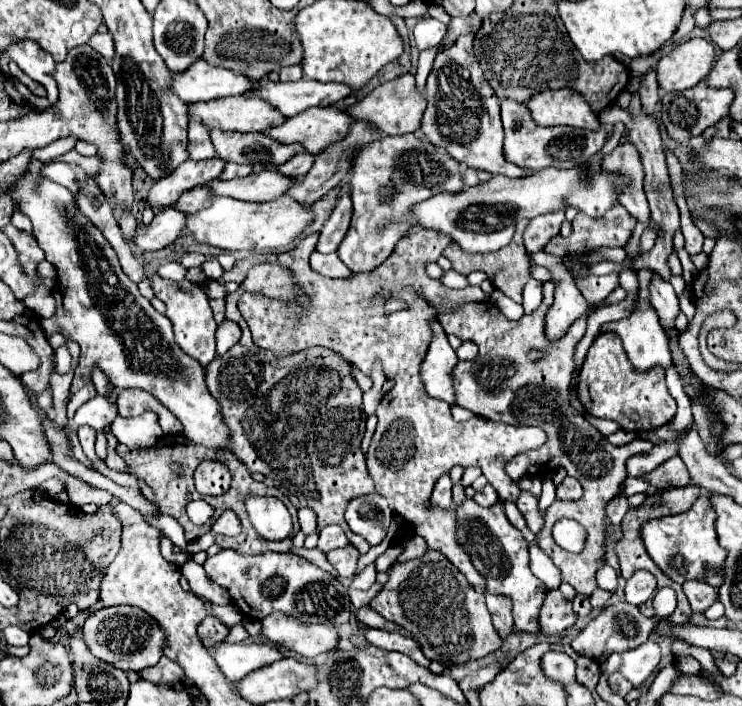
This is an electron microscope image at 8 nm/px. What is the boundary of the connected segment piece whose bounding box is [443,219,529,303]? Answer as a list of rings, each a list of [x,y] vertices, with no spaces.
[[[523,219],[523,221],[517,223],[513,241],[511,241],[507,247],[503,247],[501,251],[495,251],[495,253],[489,253],[489,255],[487,255],[487,253],[465,255],[457,245],[451,243],[451,245],[443,251],[443,255],[453,263],[453,269],[455,269],[457,273],[461,273],[461,275],[471,273],[473,269],[485,271],[495,289],[499,289],[501,293],[505,293],[507,297],[511,297],[515,303],[521,303],[521,293],[523,293],[523,287],[525,287],[525,283],[527,283],[527,279],[529,279],[529,261],[527,261],[527,257],[523,255],[523,249],[525,249],[525,247],[523,247],[523,235],[521,235],[521,233],[525,231],[527,223],[529,223],[527,219]]]

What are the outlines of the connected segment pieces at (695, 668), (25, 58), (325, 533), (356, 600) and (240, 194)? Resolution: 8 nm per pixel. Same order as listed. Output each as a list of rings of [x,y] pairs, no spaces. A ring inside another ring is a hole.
[[[679,657],[679,659],[675,661],[675,665],[677,665],[679,669],[683,669],[683,671],[691,673],[691,675],[697,675],[697,673],[701,671],[699,661],[697,661],[697,659],[693,659],[693,657]]]
[[[23,39],[21,43],[11,43],[7,47],[7,55],[19,65],[19,69],[29,75],[33,81],[41,83],[47,89],[49,105],[55,105],[59,99],[59,89],[53,79],[55,61],[53,57],[39,47],[39,43],[33,43],[31,39]]]
[[[329,525],[321,530],[317,548],[327,553],[330,550],[345,547],[347,544],[349,542],[343,529],[338,525]]]
[[[375,582],[369,591],[360,591],[349,588],[347,593],[352,604],[352,608],[358,609],[364,605],[368,605],[371,599],[373,599],[373,597],[383,589],[383,587],[384,585]]]
[[[263,169],[261,173],[253,173],[245,179],[213,179],[205,187],[209,189],[211,195],[227,195],[239,201],[251,201],[251,203],[265,203],[269,199],[281,197],[289,187],[293,179],[287,179],[285,175],[273,171],[273,169]]]

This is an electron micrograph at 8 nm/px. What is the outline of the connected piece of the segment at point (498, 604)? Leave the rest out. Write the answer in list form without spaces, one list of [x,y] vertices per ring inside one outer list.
[[[485,593],[485,599],[487,599],[487,609],[491,613],[491,619],[493,619],[497,633],[501,637],[507,637],[509,631],[513,629],[509,599],[505,599],[503,595],[491,595],[491,593]]]

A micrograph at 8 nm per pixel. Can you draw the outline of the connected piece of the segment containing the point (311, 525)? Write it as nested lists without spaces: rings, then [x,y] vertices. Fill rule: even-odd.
[[[302,508],[298,511],[298,520],[300,523],[300,530],[309,535],[317,532],[317,520],[314,511],[311,508]]]

